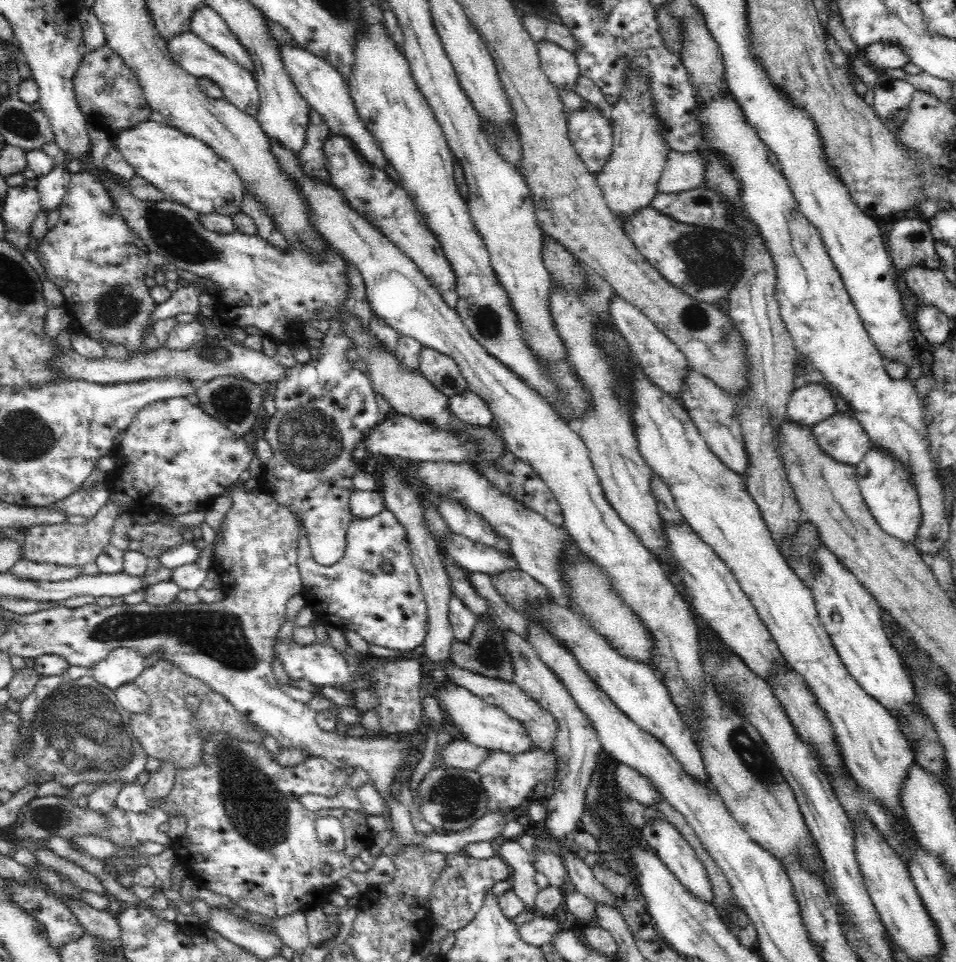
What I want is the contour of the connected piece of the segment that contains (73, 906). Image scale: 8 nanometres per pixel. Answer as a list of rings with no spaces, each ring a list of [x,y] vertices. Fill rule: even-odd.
[[[68,900],[65,904],[70,912],[75,914],[86,934],[109,941],[114,940],[117,943],[121,936],[121,928],[116,916],[95,909],[83,901],[79,902],[79,900]]]

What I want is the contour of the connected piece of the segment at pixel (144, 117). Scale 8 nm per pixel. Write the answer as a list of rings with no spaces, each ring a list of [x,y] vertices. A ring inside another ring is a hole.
[[[107,44],[98,49],[89,50],[81,60],[74,76],[75,99],[85,120],[94,124],[98,130],[106,130],[109,136],[118,135],[136,124],[148,122],[150,108],[138,78],[120,55]]]

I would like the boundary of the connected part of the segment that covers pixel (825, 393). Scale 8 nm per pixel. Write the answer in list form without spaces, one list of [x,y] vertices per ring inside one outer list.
[[[810,382],[804,387],[796,388],[793,391],[787,405],[788,419],[802,427],[812,428],[834,414],[837,414],[836,402],[833,396],[830,395],[830,391],[820,384],[812,384]]]

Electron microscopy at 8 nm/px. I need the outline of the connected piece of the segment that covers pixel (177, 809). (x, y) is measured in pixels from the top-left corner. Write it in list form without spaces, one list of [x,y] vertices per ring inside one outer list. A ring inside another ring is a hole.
[[[202,732],[202,735],[203,756],[198,760],[198,766],[178,769],[175,783],[166,798],[162,798],[160,802],[149,802],[143,786],[128,783],[117,795],[117,807],[134,813],[144,813],[150,807],[160,807],[169,818],[178,815],[186,817],[187,833],[174,842],[179,847],[176,849],[178,863],[196,884],[220,896],[226,896],[250,914],[277,919],[292,912],[308,911],[316,905],[326,905],[329,895],[336,891],[337,882],[353,871],[353,860],[359,858],[362,850],[370,848],[374,833],[368,827],[365,816],[356,811],[329,808],[311,812],[300,804],[300,796],[322,794],[326,798],[332,798],[349,783],[350,777],[344,769],[336,768],[325,758],[308,757],[300,764],[286,768],[280,766],[260,742],[244,742],[229,734]],[[324,816],[334,816],[342,824],[346,846],[342,854],[330,851],[317,838],[315,824],[318,818]],[[324,865],[330,866],[330,873],[322,873]]]

